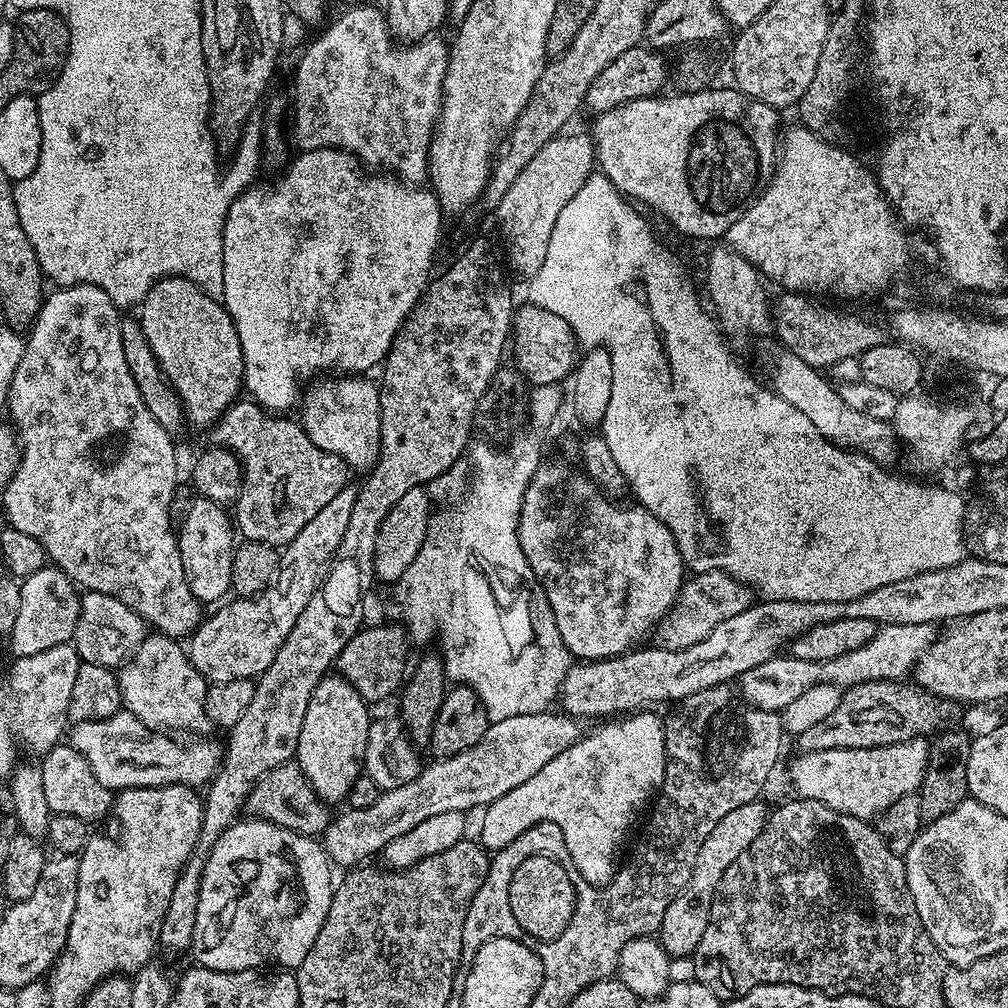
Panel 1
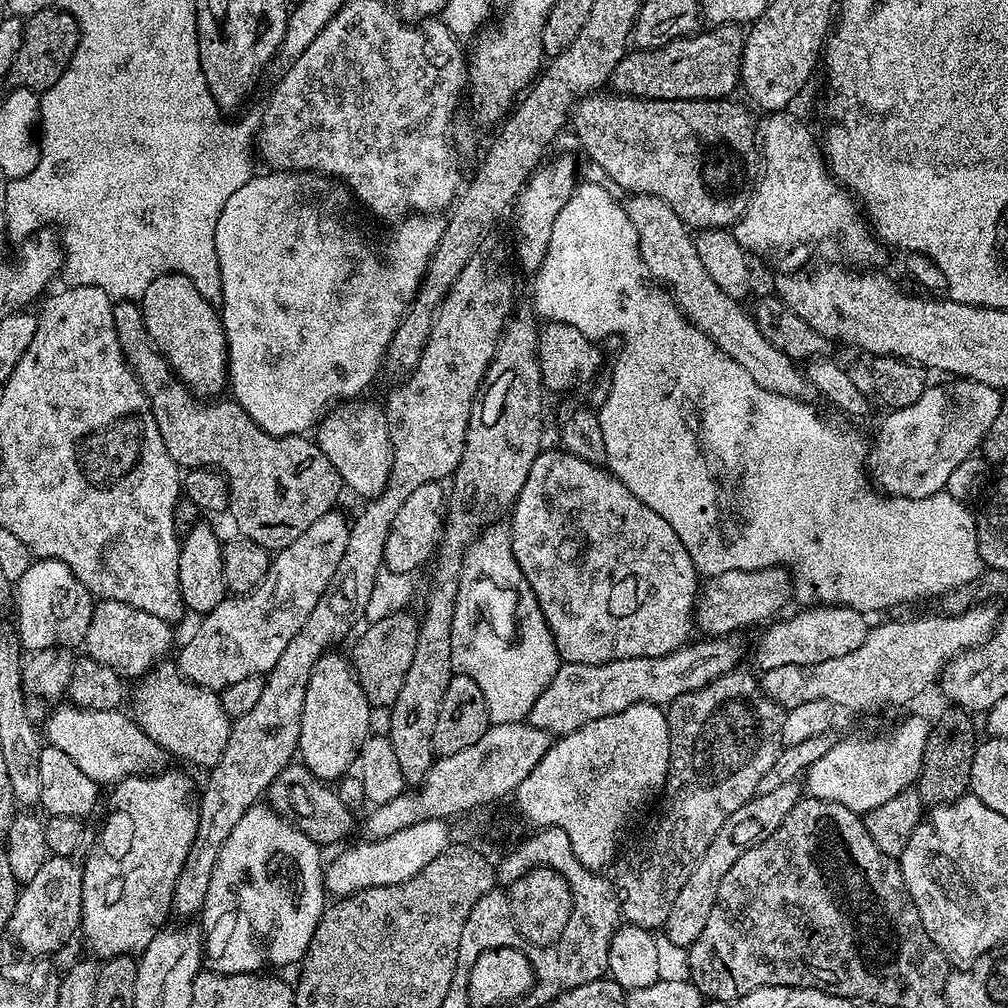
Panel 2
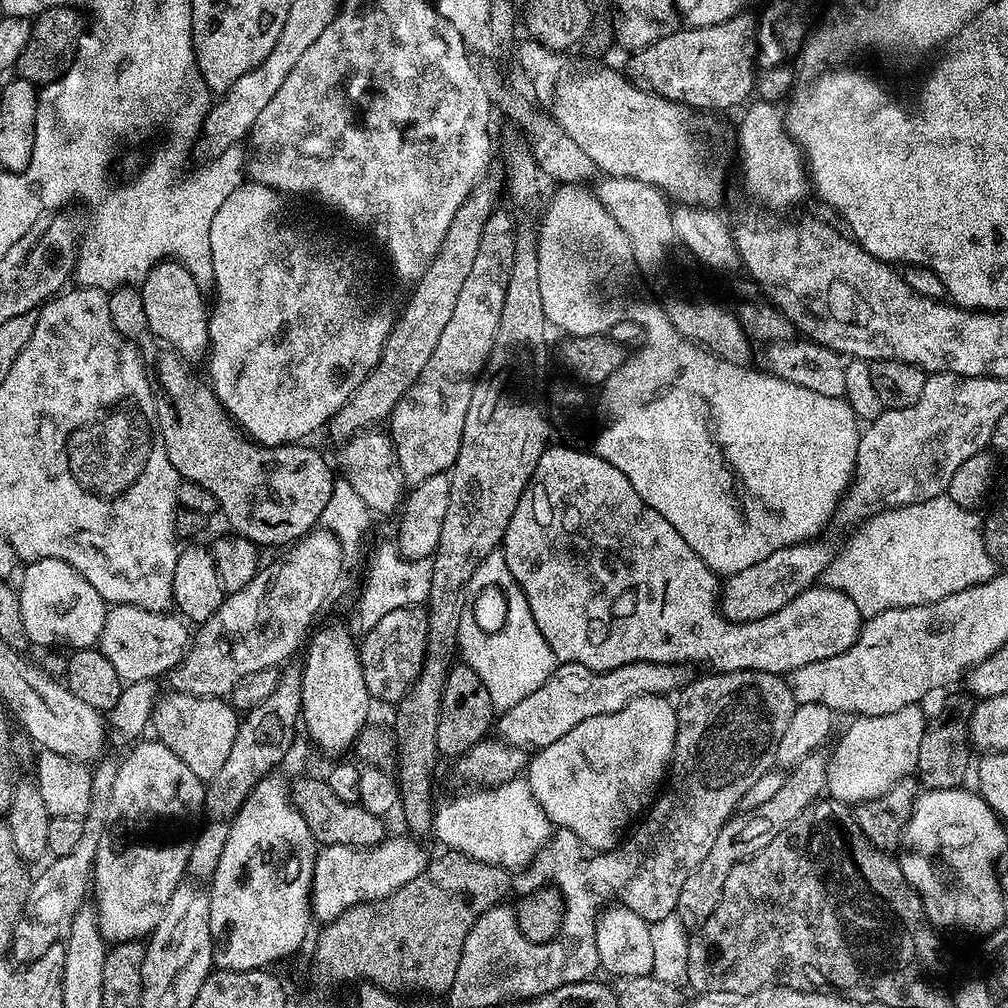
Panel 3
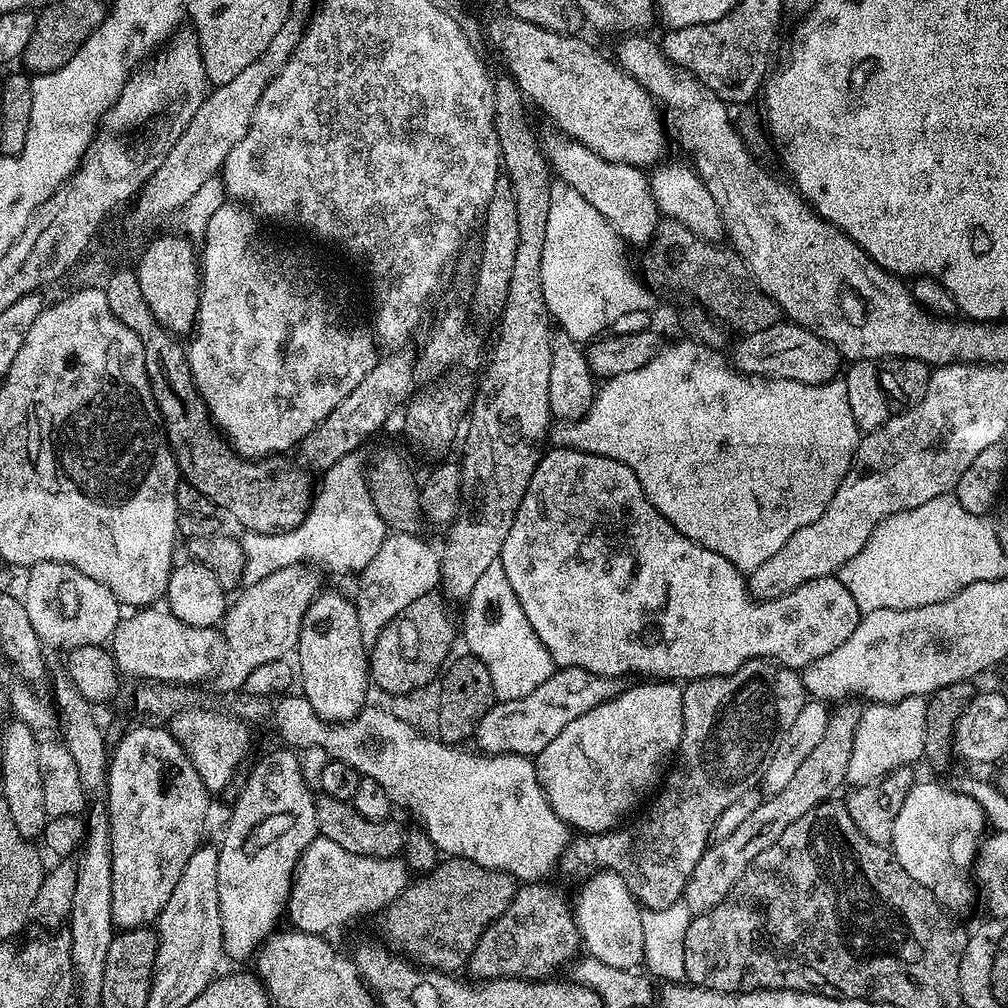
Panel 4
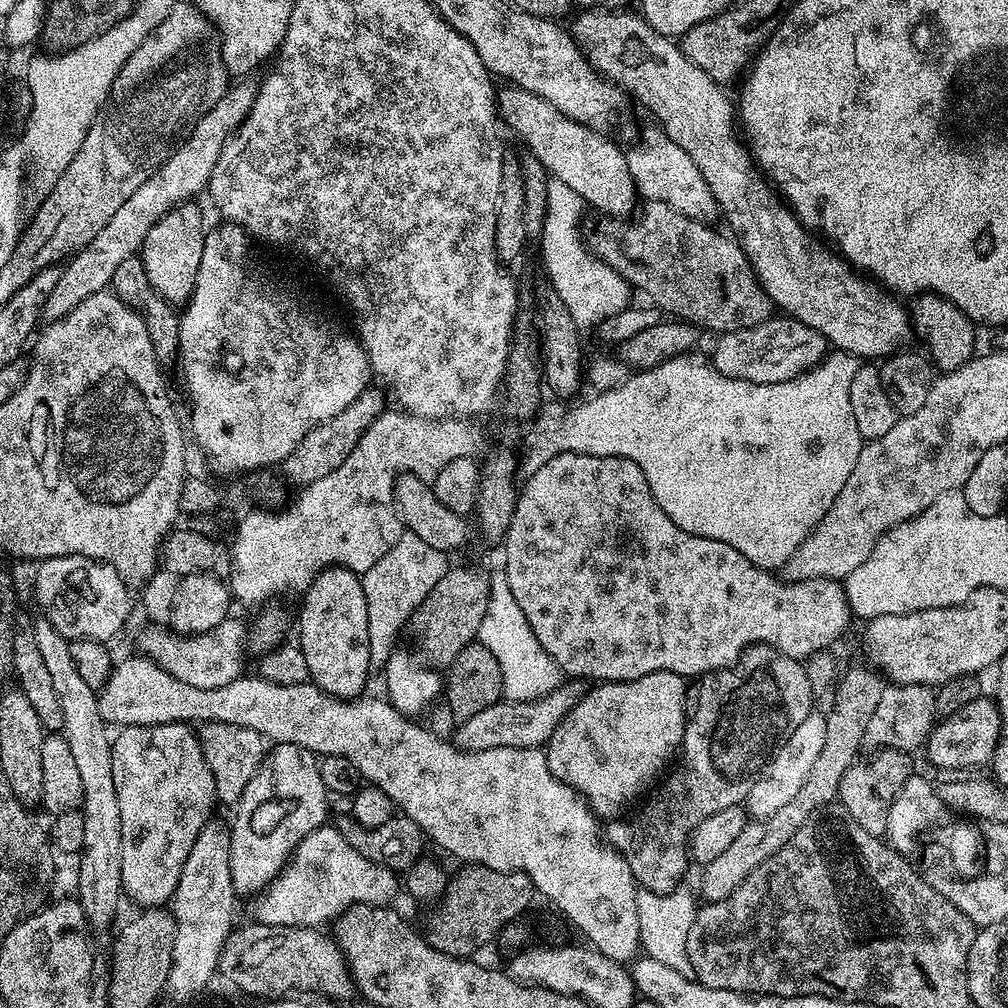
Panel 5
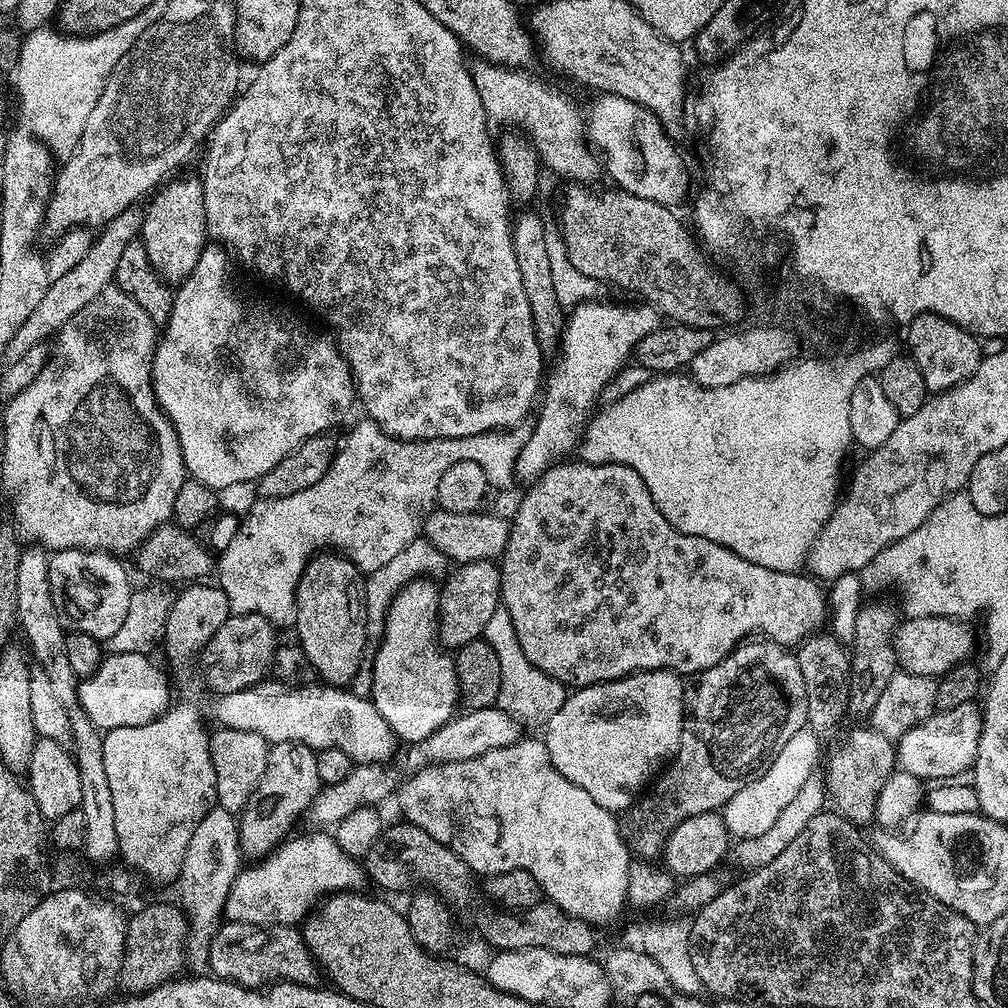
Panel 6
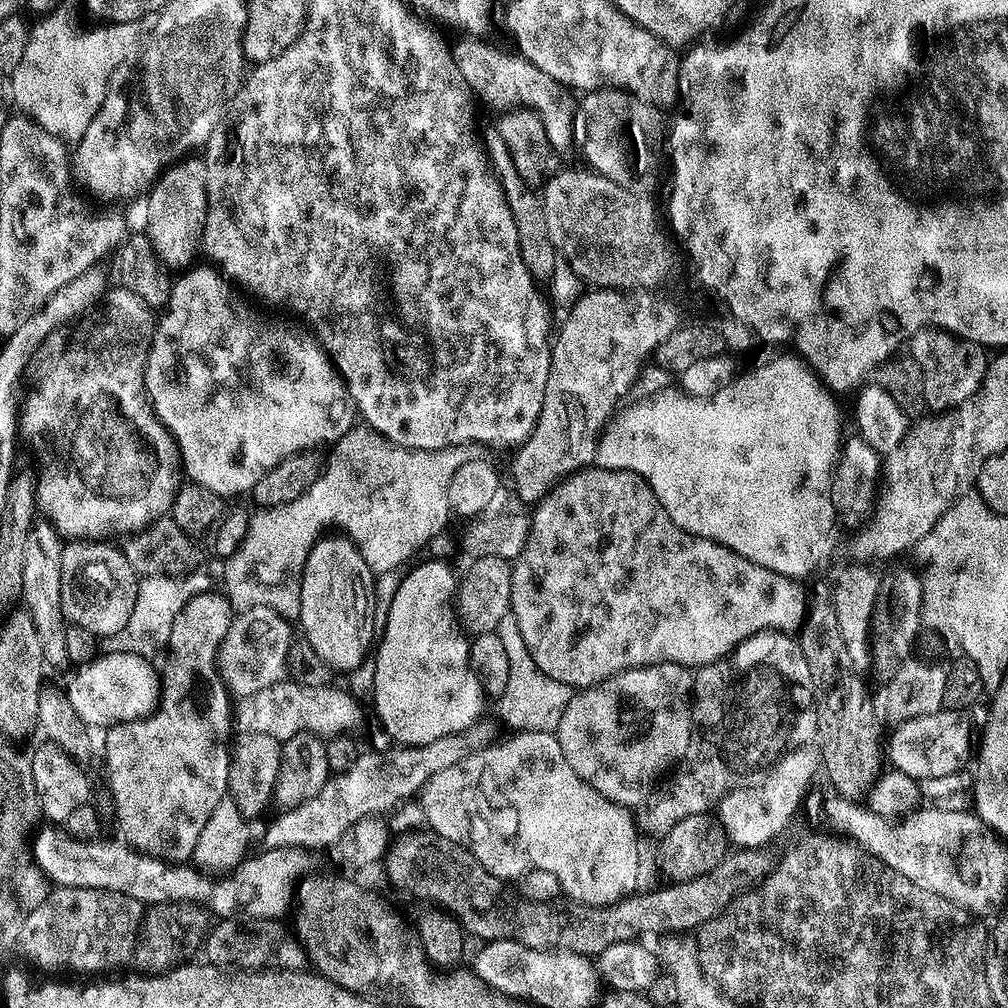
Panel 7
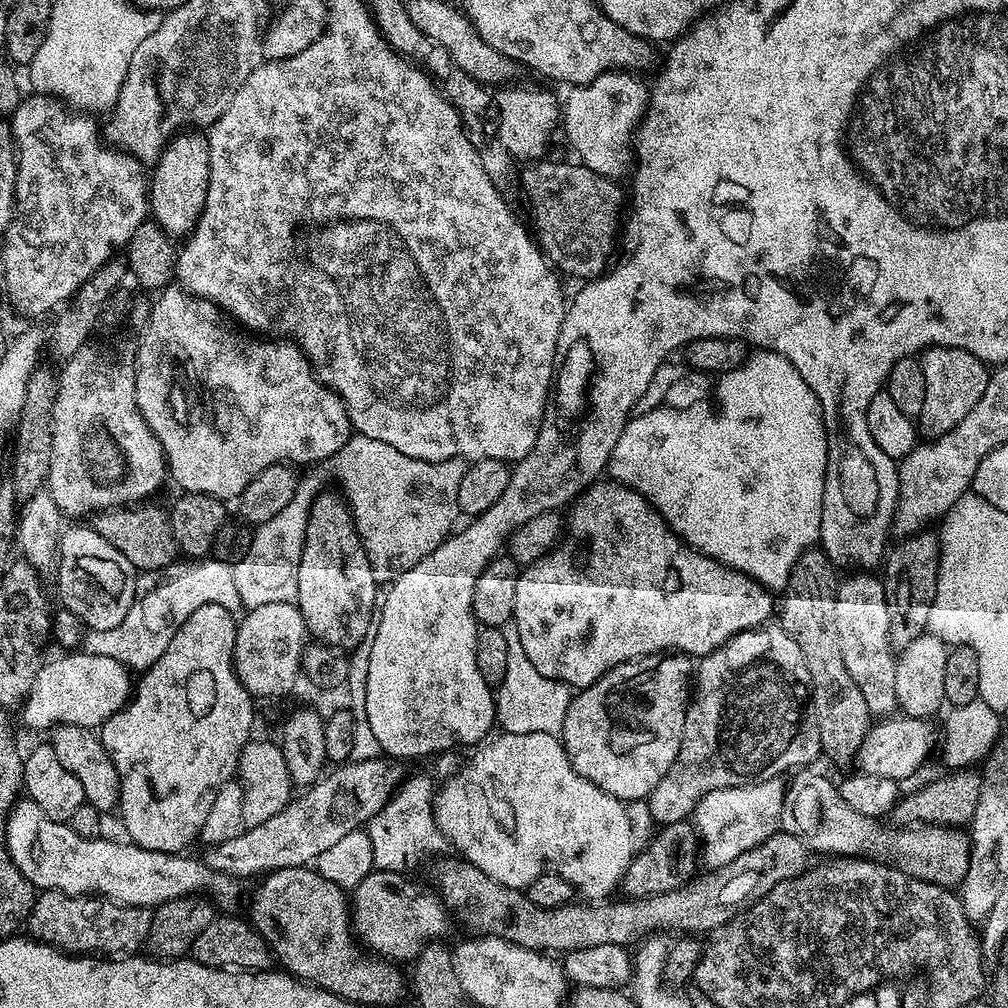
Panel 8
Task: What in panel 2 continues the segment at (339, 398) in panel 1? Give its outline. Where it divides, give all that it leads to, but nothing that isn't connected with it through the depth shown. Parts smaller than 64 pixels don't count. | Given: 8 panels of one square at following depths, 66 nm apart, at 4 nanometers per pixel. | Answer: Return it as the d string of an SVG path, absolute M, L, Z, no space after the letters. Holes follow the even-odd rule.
M349 398L325 411L315 429L314 439L322 454L326 454L330 466L334 466L340 475L341 485L363 498L371 498L382 494L390 478L392 447L383 407L364 399Z

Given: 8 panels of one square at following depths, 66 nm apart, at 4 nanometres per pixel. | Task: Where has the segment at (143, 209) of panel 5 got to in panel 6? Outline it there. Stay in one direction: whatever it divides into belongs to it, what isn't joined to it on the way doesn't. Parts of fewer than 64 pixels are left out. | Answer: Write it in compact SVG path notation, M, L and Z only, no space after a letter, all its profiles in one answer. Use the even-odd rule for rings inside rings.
M136 210L118 214L109 224L103 225L99 233L101 236L89 246L88 253L76 265L73 263L68 272L62 274L62 278L58 278L54 286L50 286L50 290L46 290L42 302L38 302L37 308L30 313L30 318L26 318L22 327L28 328L28 332L44 332L45 341L55 337L58 329L70 322L70 318L74 318L74 314L78 314L78 310L82 310L86 302L94 302L94 298L98 298L98 294L102 294L102 290L113 283L122 250L126 250L130 241L137 239L141 228L142 216Z

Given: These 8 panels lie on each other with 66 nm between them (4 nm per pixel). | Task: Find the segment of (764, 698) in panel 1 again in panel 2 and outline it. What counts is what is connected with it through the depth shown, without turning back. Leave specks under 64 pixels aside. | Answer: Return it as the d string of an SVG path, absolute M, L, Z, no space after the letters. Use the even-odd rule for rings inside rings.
M980 602L955 614L940 616L916 616L913 620L888 620L869 631L866 642L842 658L830 658L830 662L818 662L810 666L774 666L774 670L763 670L758 683L764 689L765 696L779 704L785 710L807 703L825 700L837 709L849 708L852 712L868 712L871 708L884 708L887 704L908 704L915 696L920 696L928 687L939 681L944 667L959 652L968 648L977 648L992 636L998 623L998 612L988 602Z

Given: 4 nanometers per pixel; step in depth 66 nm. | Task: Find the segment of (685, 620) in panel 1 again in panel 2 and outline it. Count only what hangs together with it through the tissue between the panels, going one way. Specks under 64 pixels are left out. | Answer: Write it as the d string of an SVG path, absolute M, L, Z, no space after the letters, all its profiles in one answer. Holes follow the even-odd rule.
M763 568L762 570L726 570L703 581L696 598L694 624L705 637L724 638L736 634L739 628L748 628L762 620L773 619L775 612L785 611L784 603L792 596L792 578L787 569Z

